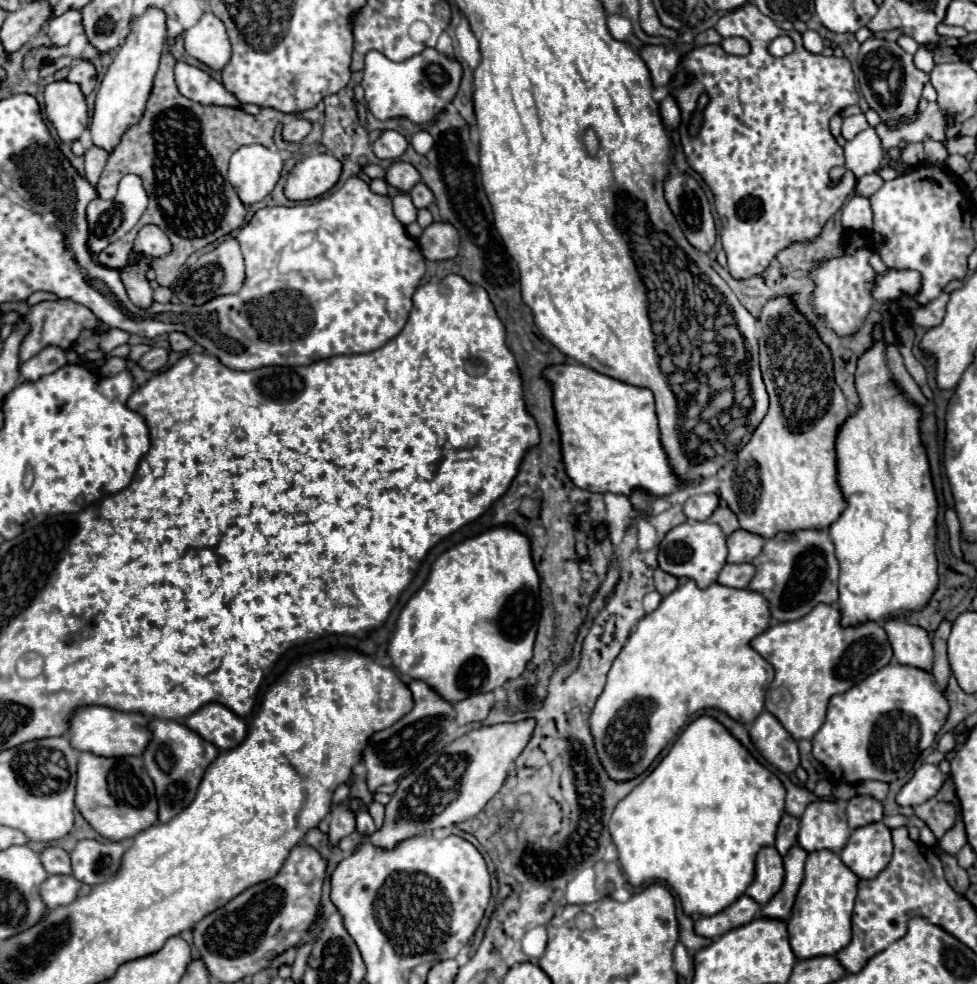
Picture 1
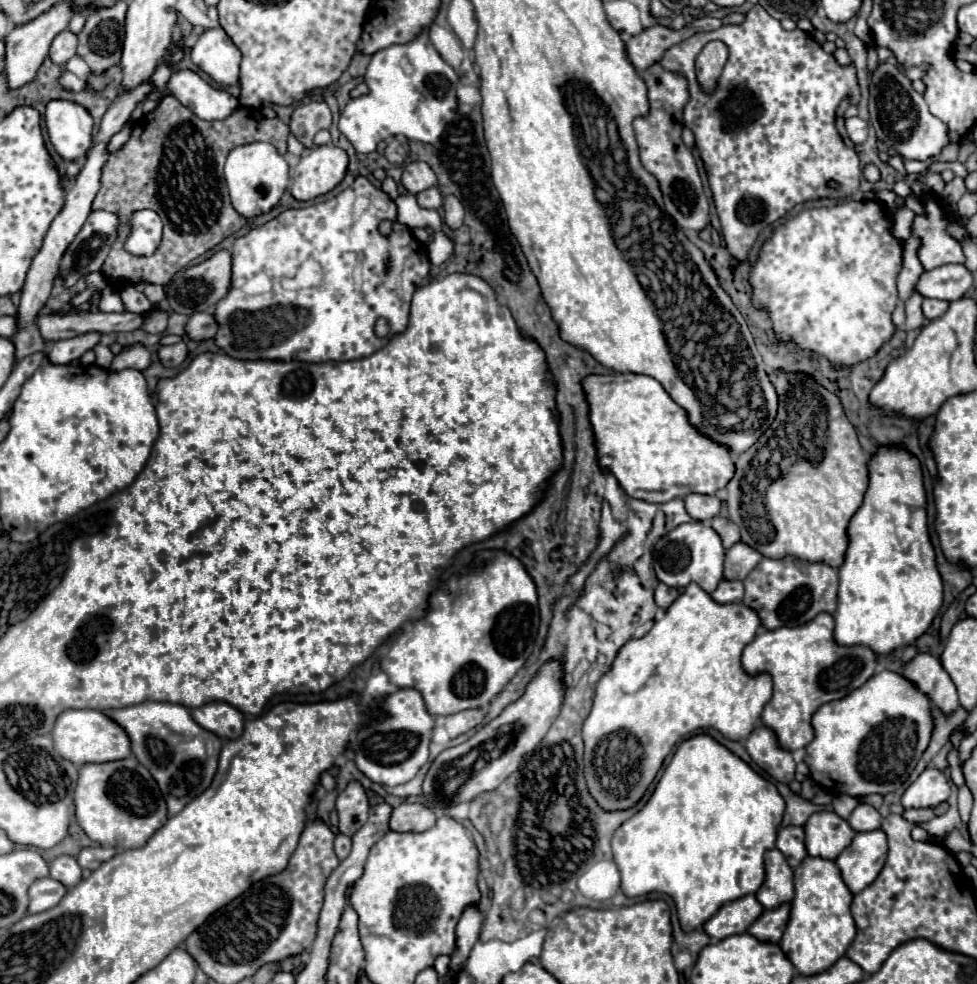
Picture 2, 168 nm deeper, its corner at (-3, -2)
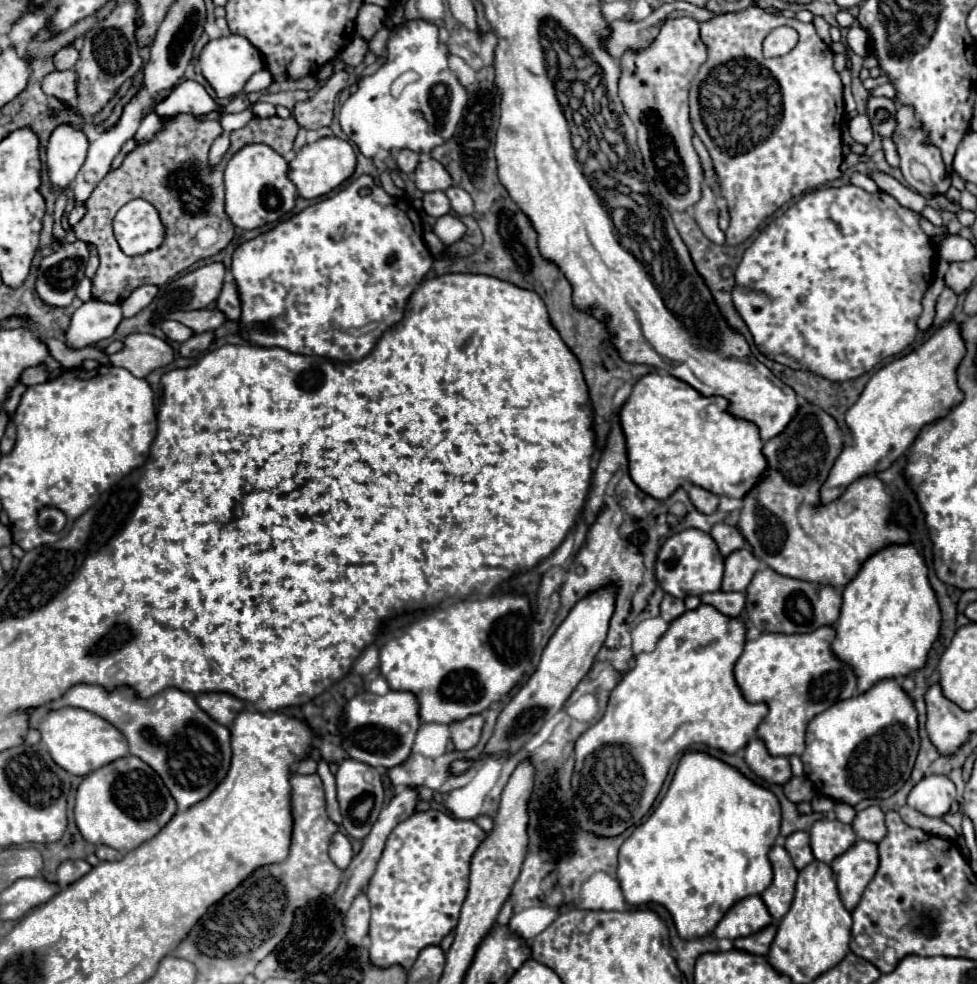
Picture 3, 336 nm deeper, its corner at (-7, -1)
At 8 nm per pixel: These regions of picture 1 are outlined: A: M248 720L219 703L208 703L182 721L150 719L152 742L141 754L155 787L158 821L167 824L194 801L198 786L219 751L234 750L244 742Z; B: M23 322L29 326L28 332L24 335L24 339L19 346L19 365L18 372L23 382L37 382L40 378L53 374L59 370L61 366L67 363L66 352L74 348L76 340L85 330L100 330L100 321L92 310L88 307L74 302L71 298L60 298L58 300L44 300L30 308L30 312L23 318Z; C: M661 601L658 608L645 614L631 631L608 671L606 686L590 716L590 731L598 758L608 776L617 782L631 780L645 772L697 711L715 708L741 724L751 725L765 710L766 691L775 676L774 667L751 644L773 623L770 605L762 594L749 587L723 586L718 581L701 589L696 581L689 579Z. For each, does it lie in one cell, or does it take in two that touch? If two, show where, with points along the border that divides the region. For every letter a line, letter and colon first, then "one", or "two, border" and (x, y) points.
A: two, border (182, 721), (186, 726), (209, 741), (218, 751)
B: two, border (65, 352), (54, 345), (47, 345), (33, 356), (21, 362)
C: one

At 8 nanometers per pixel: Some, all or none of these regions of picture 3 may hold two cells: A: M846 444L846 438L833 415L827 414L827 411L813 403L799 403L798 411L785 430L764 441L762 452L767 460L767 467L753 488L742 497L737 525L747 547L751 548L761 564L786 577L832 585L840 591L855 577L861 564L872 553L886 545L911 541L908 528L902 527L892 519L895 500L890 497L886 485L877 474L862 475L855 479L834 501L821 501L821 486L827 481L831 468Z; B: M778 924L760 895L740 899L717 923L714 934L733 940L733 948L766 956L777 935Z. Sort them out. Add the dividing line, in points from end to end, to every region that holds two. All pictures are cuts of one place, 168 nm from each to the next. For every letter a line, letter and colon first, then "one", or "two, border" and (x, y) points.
A: one
B: two, border (773, 922), (767, 924), (762, 929), (745, 936), (738, 936), (733, 940)

